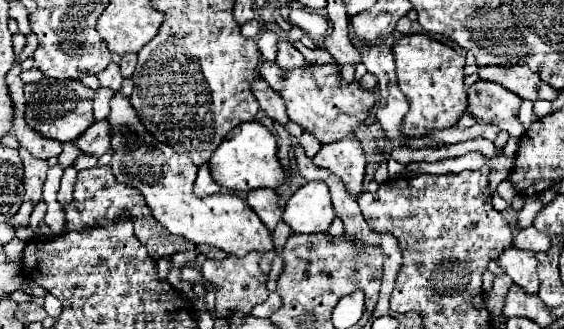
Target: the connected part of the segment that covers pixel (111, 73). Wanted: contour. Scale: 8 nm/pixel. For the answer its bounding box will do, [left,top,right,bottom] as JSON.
[97,62,123,92]

